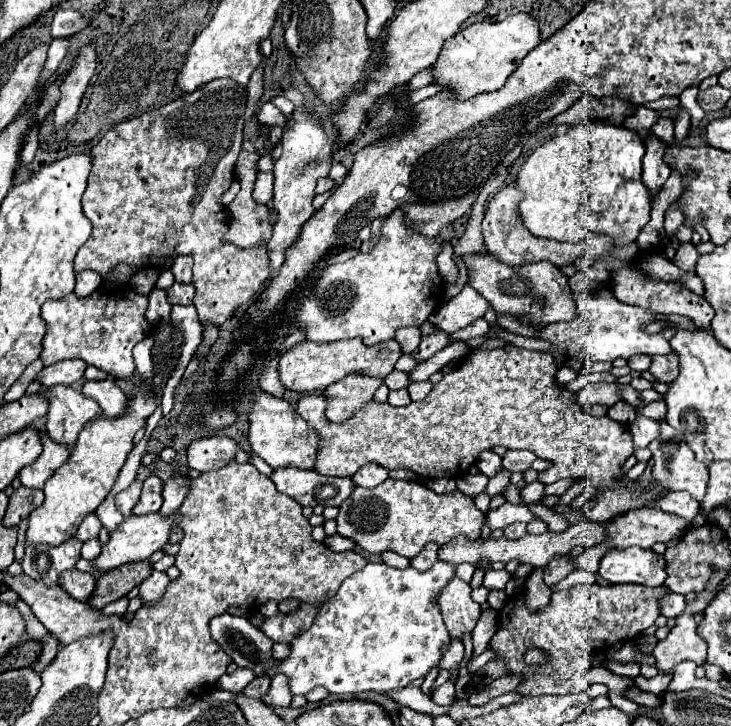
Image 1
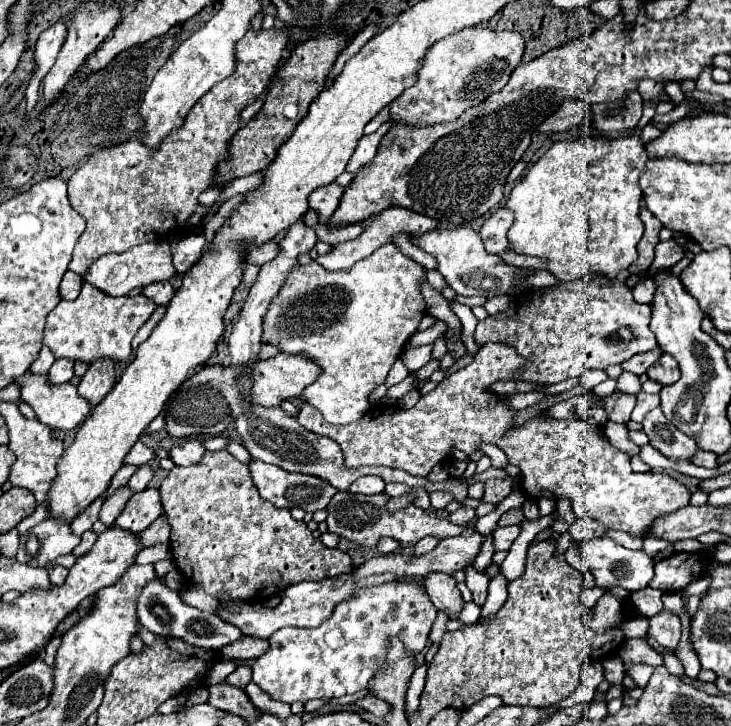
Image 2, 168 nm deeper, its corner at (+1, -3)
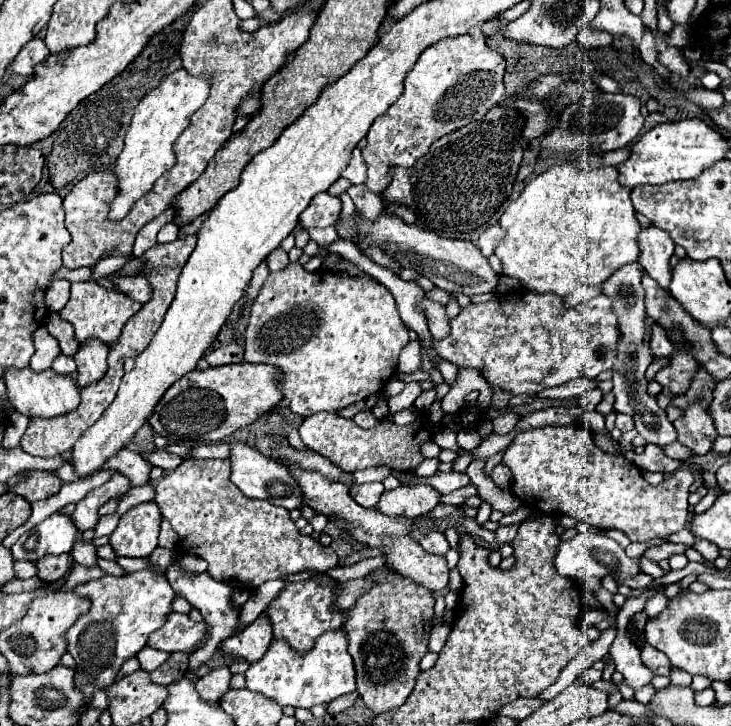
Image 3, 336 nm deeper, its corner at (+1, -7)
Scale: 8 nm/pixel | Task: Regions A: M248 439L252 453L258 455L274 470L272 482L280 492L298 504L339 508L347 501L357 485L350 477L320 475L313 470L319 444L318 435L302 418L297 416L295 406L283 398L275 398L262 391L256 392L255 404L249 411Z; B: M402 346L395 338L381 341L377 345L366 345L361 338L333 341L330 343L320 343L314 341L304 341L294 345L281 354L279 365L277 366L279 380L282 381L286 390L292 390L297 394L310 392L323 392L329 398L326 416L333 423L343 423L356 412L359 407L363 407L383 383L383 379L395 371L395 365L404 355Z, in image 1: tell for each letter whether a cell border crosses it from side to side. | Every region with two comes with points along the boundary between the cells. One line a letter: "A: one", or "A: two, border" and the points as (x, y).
A: two, border (312, 469), (281, 467), (275, 470)
B: two, border (382, 379), (358, 373), (348, 374), (333, 382), (323, 392)

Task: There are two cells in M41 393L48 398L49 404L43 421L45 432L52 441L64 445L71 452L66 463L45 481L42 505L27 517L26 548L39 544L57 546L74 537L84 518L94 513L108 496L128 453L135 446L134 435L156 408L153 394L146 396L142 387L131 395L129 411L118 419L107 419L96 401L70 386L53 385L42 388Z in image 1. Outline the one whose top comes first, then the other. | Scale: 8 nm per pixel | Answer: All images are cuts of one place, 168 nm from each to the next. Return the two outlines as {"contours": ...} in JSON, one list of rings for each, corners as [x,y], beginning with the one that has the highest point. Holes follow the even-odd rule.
{"contours":[[[[53,385],[42,388],[41,393],[48,398],[49,404],[43,421],[45,432],[52,441],[69,450],[76,447],[84,425],[103,414],[96,401],[70,386]]],[[[144,388],[136,390],[130,400],[130,409],[123,417],[107,419],[99,415],[89,421],[78,435],[76,447],[71,450],[70,458],[45,481],[44,502],[34,509],[28,519],[24,546],[33,548],[39,544],[57,546],[74,537],[84,518],[94,513],[108,496],[115,484],[120,469],[134,448],[134,435],[143,427],[156,408],[153,394],[146,396]]]]}

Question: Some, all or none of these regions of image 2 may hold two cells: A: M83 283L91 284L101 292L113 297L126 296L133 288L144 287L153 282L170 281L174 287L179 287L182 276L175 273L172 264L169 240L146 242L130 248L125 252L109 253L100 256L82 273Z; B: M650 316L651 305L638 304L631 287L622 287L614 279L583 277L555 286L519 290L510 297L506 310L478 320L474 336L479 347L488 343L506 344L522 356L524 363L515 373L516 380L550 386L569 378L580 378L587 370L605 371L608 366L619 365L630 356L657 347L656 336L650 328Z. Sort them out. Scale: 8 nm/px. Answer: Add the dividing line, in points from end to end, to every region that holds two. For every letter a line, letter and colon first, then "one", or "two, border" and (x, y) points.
A: one
B: one

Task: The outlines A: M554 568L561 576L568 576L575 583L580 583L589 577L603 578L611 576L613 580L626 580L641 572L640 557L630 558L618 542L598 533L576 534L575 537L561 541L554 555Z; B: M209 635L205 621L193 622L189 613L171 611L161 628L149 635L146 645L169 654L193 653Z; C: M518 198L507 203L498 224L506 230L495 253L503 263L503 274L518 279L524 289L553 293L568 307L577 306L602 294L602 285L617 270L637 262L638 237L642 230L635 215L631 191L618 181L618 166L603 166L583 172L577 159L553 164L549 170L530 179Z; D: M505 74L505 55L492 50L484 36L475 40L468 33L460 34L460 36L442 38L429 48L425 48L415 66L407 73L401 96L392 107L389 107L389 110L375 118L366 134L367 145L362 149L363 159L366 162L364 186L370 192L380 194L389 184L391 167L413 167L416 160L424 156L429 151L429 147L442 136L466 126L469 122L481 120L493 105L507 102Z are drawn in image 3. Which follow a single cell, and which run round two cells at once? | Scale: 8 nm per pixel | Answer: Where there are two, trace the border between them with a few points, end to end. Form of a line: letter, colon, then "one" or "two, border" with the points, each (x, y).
A: one
B: one
C: one
D: one

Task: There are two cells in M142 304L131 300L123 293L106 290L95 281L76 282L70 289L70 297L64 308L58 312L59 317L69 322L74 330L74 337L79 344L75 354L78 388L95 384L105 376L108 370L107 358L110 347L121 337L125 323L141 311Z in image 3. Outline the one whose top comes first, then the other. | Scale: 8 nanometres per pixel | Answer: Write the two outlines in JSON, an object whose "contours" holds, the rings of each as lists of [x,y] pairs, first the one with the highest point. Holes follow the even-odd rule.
{"contours":[[[[95,281],[76,282],[70,289],[70,297],[64,308],[58,312],[59,317],[69,322],[74,330],[77,343],[86,344],[91,339],[99,339],[108,347],[114,346],[121,337],[125,323],[141,311],[142,304],[131,300],[123,293],[106,290]]],[[[91,339],[86,344],[80,344],[74,359],[76,363],[78,388],[95,384],[105,376],[108,370],[107,358],[110,347],[99,339]]]]}

